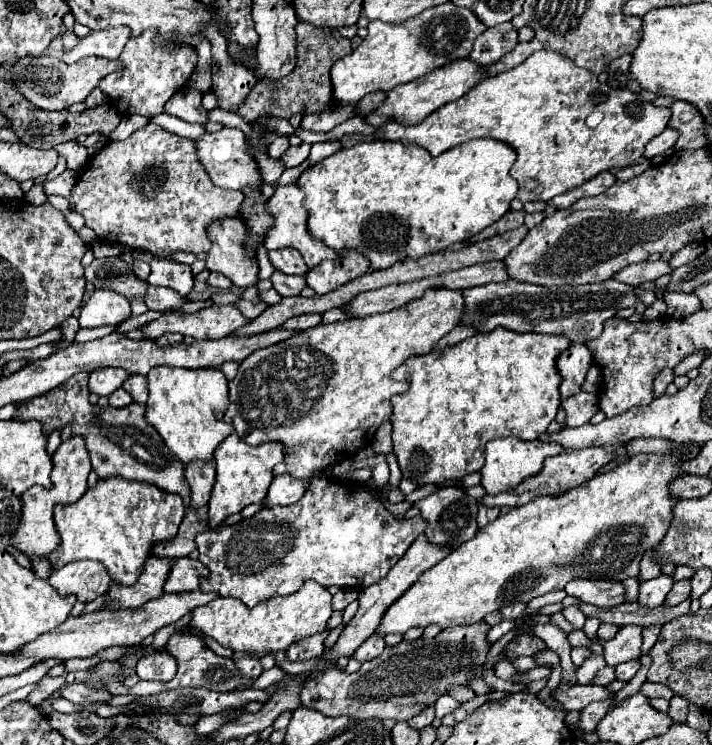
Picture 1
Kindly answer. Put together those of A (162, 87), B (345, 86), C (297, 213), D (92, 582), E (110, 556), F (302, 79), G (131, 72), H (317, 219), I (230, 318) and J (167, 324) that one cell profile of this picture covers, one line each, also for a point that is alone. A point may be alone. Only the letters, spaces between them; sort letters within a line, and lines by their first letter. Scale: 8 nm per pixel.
A G
B
C
D
E
F
H
I J

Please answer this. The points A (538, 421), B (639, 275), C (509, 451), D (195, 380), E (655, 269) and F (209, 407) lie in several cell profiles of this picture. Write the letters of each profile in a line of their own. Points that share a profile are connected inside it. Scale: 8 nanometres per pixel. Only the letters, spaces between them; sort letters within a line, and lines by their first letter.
A
B E
C
D F

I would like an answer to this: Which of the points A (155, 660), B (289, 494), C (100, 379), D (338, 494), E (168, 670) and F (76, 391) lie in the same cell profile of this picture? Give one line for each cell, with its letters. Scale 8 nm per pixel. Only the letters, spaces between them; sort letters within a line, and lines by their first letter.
A E
B
C
D
F

